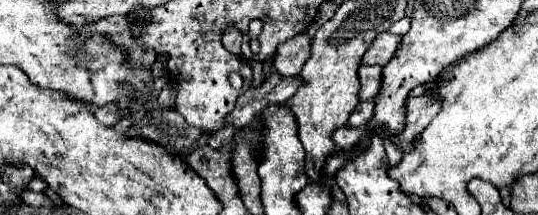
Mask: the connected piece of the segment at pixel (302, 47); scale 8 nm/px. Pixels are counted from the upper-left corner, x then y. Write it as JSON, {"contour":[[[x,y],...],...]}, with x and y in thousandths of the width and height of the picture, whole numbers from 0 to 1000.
{"contour":[[[569,153],[539,172],[528,191],[509,265],[509,312],[524,358],[543,358],[554,349],[565,312],[565,284],[576,265],[576,172]]]}

